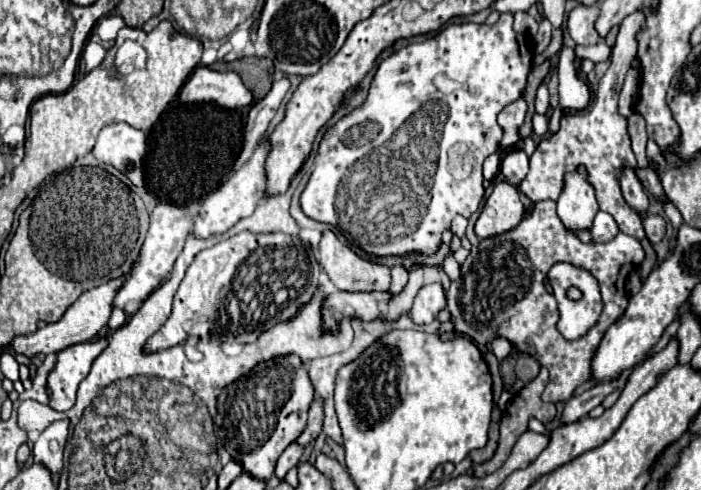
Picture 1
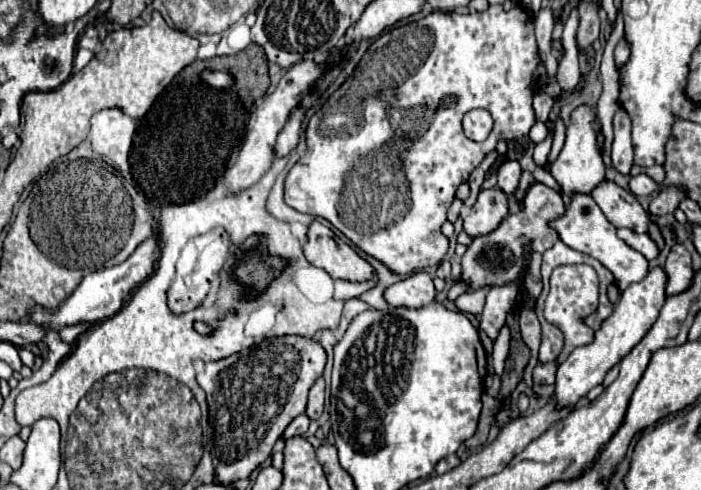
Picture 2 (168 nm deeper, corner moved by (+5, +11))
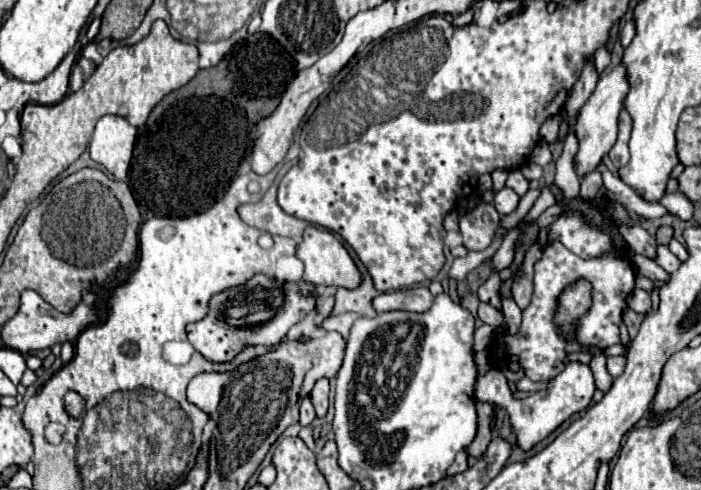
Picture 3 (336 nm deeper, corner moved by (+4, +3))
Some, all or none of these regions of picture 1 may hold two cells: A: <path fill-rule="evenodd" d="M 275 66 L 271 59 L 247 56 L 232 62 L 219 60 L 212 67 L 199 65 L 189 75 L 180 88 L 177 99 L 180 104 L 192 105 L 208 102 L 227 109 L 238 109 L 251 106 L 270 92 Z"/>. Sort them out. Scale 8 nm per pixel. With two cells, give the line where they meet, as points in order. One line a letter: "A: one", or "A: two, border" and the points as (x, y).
A: two, border (211, 67), (221, 71), (225, 69), (233, 70), (251, 93), (254, 102)

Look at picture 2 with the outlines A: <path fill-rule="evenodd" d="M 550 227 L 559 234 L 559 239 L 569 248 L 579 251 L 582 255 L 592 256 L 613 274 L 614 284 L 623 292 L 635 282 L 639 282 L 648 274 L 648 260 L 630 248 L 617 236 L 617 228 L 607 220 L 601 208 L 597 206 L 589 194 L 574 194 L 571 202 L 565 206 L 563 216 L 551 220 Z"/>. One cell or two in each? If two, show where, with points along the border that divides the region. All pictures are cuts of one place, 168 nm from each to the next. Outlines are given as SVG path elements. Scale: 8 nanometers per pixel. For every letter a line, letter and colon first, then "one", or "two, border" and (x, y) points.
A: one

